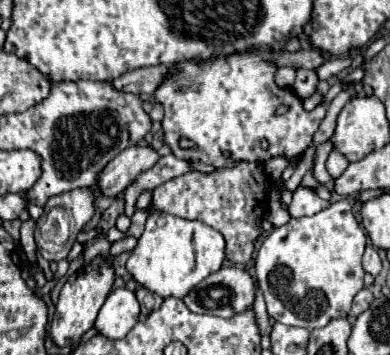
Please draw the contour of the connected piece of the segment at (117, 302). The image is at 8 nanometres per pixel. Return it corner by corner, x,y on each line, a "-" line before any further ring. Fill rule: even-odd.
124,287
114,289
102,305
94,329
108,339
122,339
138,323
138,315
140,305
136,295

